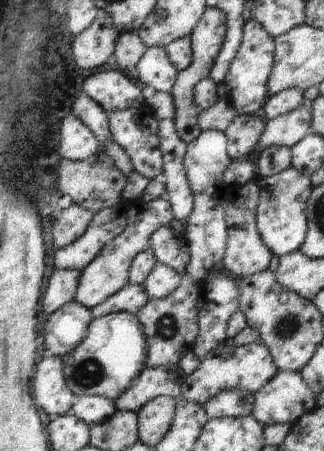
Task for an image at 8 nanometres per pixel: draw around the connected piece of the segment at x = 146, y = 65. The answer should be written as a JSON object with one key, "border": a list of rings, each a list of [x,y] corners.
{"border":[[[151,47],[145,50],[137,62],[137,81],[144,86],[151,86],[157,92],[170,93],[175,86],[179,71],[169,60],[164,48]]]}

